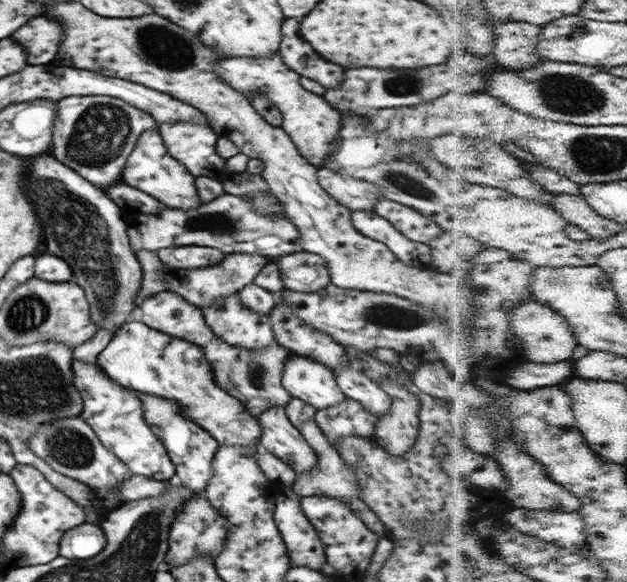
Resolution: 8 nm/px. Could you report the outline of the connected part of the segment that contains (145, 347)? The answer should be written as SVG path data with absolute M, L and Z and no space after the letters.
M136 318L123 323L117 331L113 332L111 341L98 355L97 365L111 380L129 390L178 402L180 409L184 411L184 416L191 418L198 426L210 433L211 437L217 440L218 446L251 446L251 444L258 444L260 440L262 429L257 416L251 415L236 397L229 395L216 384L212 367L200 345L151 329Z

